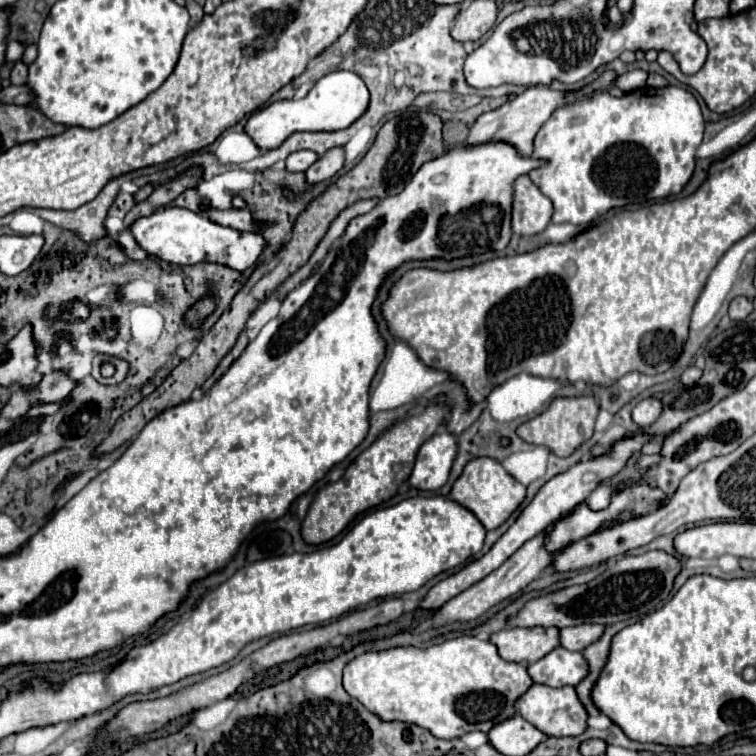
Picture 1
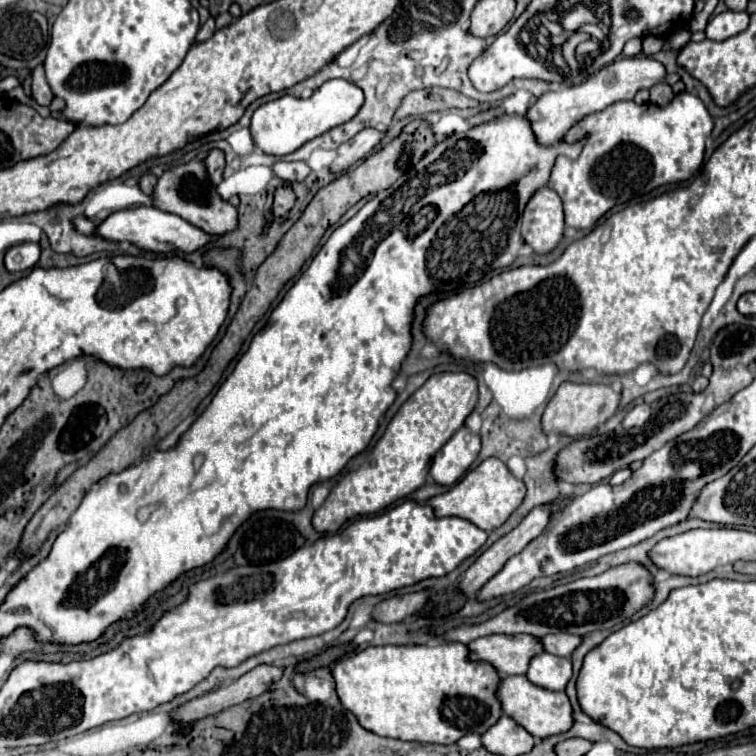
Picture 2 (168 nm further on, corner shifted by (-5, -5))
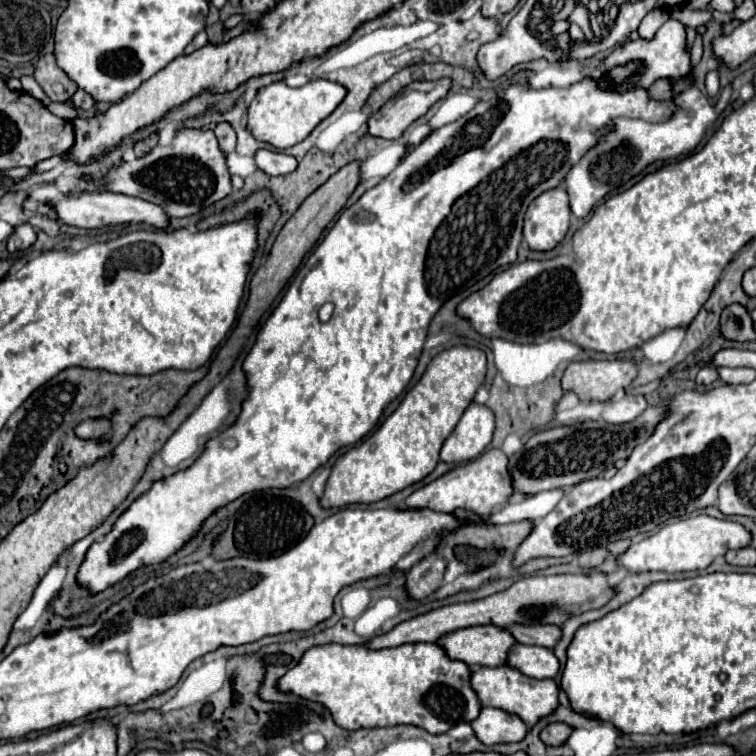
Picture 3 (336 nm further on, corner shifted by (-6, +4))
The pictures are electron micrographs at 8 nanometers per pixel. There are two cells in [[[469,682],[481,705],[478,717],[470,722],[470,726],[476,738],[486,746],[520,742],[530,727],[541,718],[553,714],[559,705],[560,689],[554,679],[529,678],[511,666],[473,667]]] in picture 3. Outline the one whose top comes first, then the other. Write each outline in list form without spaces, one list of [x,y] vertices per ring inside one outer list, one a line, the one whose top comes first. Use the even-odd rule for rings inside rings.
[[[511,666],[473,667],[469,682],[472,690],[476,692],[481,707],[500,708],[510,714],[516,714],[529,728],[537,724],[541,718],[553,714],[559,705],[560,689],[554,679],[529,678]]]
[[[481,707],[470,726],[476,738],[486,746],[520,742],[530,729],[516,714],[492,707]]]

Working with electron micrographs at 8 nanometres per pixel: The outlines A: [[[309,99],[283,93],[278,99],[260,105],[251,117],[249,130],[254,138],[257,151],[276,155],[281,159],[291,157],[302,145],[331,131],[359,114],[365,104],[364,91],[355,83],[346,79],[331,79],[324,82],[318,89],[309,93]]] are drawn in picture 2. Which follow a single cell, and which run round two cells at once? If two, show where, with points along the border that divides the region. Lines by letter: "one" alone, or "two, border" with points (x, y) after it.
A: one

